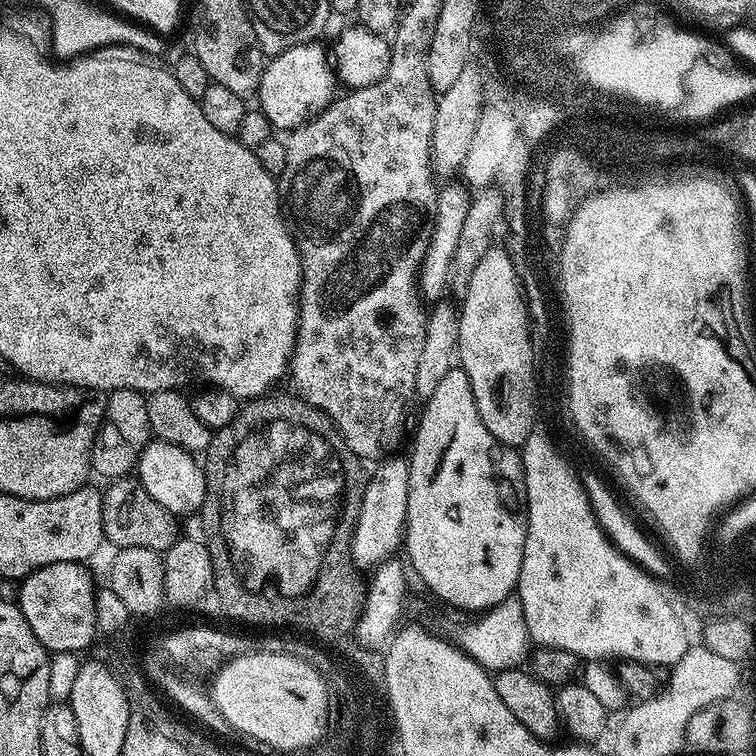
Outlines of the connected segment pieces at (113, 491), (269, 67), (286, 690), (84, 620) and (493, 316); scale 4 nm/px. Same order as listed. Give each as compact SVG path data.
M121 478L119 480L113 480L103 489L102 495L104 497L104 505L102 506L102 526L104 527L105 541L110 545L113 544L113 549L119 550L121 548L145 548L146 550L154 550L155 552L163 553L170 546L174 546L174 542L181 535L178 525L178 518L170 510L166 510L166 506L158 506L158 502L154 502L154 498L150 498L150 494L146 494L146 490L140 485L139 479L136 478Z
M320 42L299 44L290 50L278 53L265 63L264 70L260 74L258 108L266 114L273 129L295 130L301 124L308 123L312 117L317 116L332 103L334 93L337 91L335 88L338 88L338 81L330 63L329 53L328 56L324 53Z
M251 656L236 660L236 664L224 668L220 681L214 682L211 694L214 702L218 702L221 714L230 721L230 726L244 728L245 734L261 736L262 742L280 744L280 748L296 748L296 744L315 742L324 725L324 688L320 688L320 680L316 680L304 664L284 660L284 656Z
M54 562L50 566L42 566L35 568L29 576L25 576L18 584L18 607L20 613L26 618L26 622L30 622L30 630L34 630L34 634L38 638L38 642L42 642L42 646L48 649L52 654L80 654L83 648L88 648L92 644L92 639L98 636L98 629L96 627L96 589L92 584L92 576L87 572L85 565L80 562Z
M470 274L468 289L464 297L462 297L461 304L464 305L459 305L458 308L460 329L456 339L458 364L470 378L470 386L474 394L474 402L478 406L478 414L482 418L482 422L486 422L486 430L490 430L490 434L494 434L494 438L498 438L501 444L505 446L522 446L526 442L526 438L534 430L536 412L532 408L532 368L529 367L528 336L524 336L524 308L520 306L520 292L516 292L516 280L512 280L512 274Z

